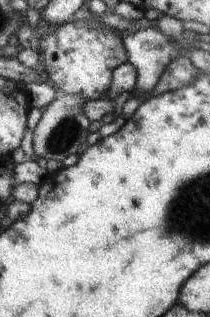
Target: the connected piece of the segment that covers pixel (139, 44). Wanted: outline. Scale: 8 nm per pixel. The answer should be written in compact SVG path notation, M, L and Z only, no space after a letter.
M145 29L134 34L125 35L123 36L123 43L126 47L127 62L132 63L137 70L137 81L133 88L135 96L132 96L132 98L139 97L140 94L146 94L155 86L158 86L162 72L180 52L180 44L171 42L162 31L156 29Z

